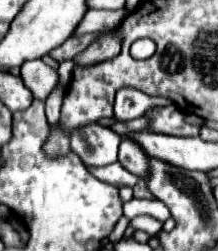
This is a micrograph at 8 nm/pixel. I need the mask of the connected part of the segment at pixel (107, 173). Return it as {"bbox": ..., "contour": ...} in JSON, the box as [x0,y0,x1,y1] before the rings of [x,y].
{"bbox":[89,162,141,188],"contour":[[[119,162],[115,164],[109,164],[109,166],[101,166],[101,168],[89,168],[93,172],[93,176],[97,176],[101,182],[107,182],[107,184],[113,184],[117,188],[121,186],[135,186],[141,178],[129,170],[125,170]]]}

